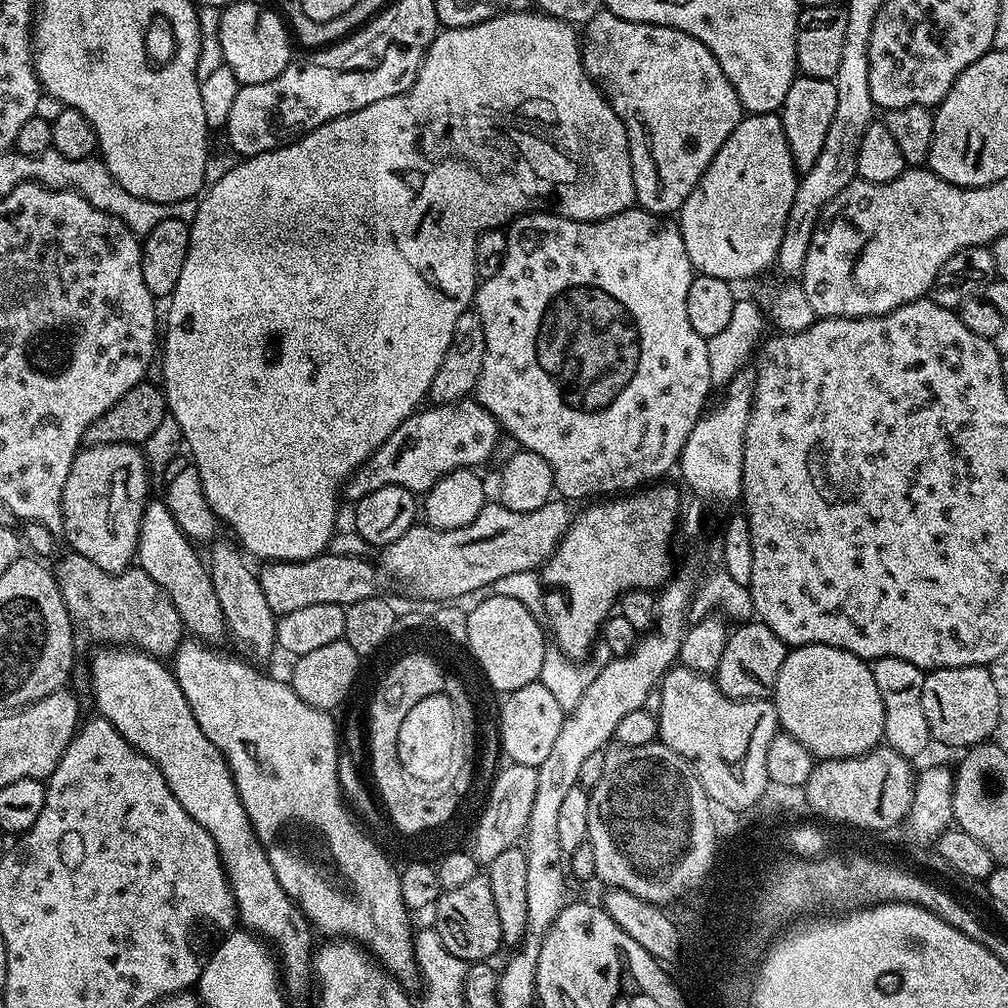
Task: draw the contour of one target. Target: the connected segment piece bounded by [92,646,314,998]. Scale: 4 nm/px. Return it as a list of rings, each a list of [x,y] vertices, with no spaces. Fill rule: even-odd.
[[[102,646],[92,658],[92,694],[96,698],[96,708],[101,717],[109,720],[150,762],[158,766],[162,778],[166,778],[166,786],[170,786],[170,794],[178,798],[182,810],[190,814],[200,826],[214,838],[214,846],[218,846],[220,861],[224,872],[228,876],[228,885],[234,894],[236,915],[239,923],[245,929],[251,930],[263,938],[274,949],[278,957],[278,967],[282,977],[282,987],[289,997],[309,995],[310,985],[314,980],[312,971],[312,957],[314,943],[312,944],[313,929],[304,914],[293,900],[282,890],[282,882],[278,882],[274,874],[274,866],[270,866],[268,856],[260,844],[256,831],[252,829],[250,818],[240,801],[232,771],[224,761],[224,756],[202,734],[202,726],[198,726],[198,718],[194,718],[194,710],[190,710],[190,702],[186,702],[186,694],[182,694],[182,686],[178,686],[176,673],[163,659],[149,656],[131,646]]]

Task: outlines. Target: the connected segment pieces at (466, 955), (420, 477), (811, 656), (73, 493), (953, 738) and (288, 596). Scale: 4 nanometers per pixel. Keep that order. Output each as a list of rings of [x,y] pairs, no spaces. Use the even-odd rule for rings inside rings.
[[[477,874],[463,886],[454,886],[441,891],[436,899],[434,927],[442,946],[469,962],[488,962],[499,948],[502,948],[502,926],[498,923],[498,909],[494,906],[494,894],[490,891],[487,875]]]
[[[474,398],[456,400],[453,404],[432,404],[421,407],[374,450],[374,454],[359,470],[353,472],[344,482],[342,496],[345,501],[355,502],[366,494],[374,494],[374,490],[382,490],[382,486],[402,486],[414,494],[426,494],[446,474],[459,468],[479,469],[479,464],[484,464],[496,452],[496,443],[502,437],[500,423],[497,422]]]
[[[801,644],[789,651],[788,657],[782,662],[782,670],[778,670],[778,682],[774,693],[776,705],[776,719],[783,731],[790,733],[803,748],[810,750],[813,757],[820,760],[833,760],[834,758],[850,758],[851,756],[864,756],[877,747],[884,738],[884,711],[882,710],[882,694],[878,694],[878,686],[874,686],[874,674],[865,661],[846,650],[838,650],[834,646],[825,644]]]
[[[94,444],[81,447],[70,466],[70,474],[66,474],[66,486],[62,490],[62,536],[68,539],[67,547],[82,554],[82,558],[90,558],[90,562],[94,562],[94,566],[102,566],[102,570],[123,572],[133,563],[138,546],[138,530],[149,499],[148,463],[144,461],[143,451],[137,445]]]
[[[984,666],[933,668],[924,677],[922,711],[926,714],[926,726],[930,726],[930,734],[937,745],[940,743],[948,748],[967,750],[974,744],[991,741],[998,726],[998,693],[994,687],[994,678],[990,678]]]
[[[321,554],[309,560],[277,560],[268,562],[259,569],[262,594],[270,602],[270,610],[282,617],[290,610],[302,610],[302,606],[327,604],[350,605],[377,595],[381,590],[382,572],[360,556],[328,556]]]

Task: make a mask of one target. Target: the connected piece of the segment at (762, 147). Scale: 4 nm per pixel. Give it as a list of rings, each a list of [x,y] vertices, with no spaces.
[[[774,112],[748,114],[722,142],[722,150],[714,154],[710,166],[702,174],[698,186],[686,198],[678,213],[682,242],[686,242],[686,254],[693,269],[701,276],[713,276],[729,282],[748,280],[776,262],[778,246],[782,246],[782,234],[786,230],[786,218],[794,202],[798,173],[796,163],[786,142],[784,127]]]

